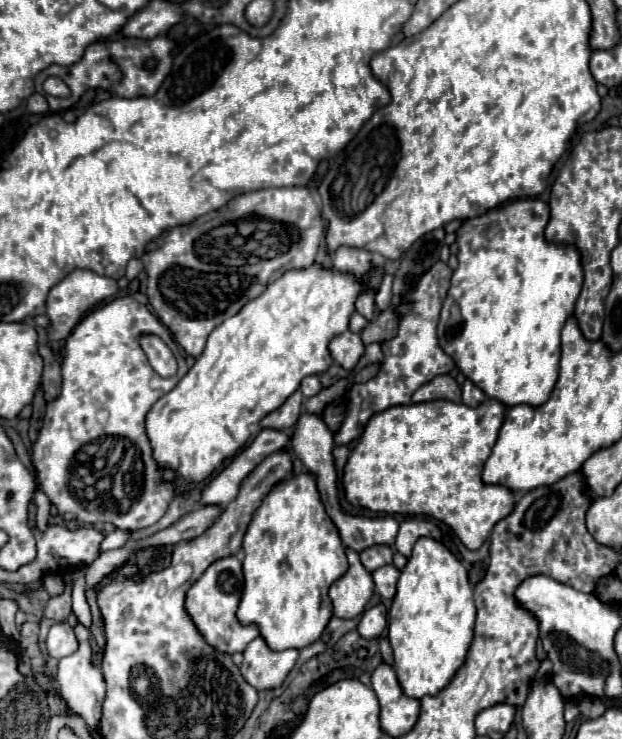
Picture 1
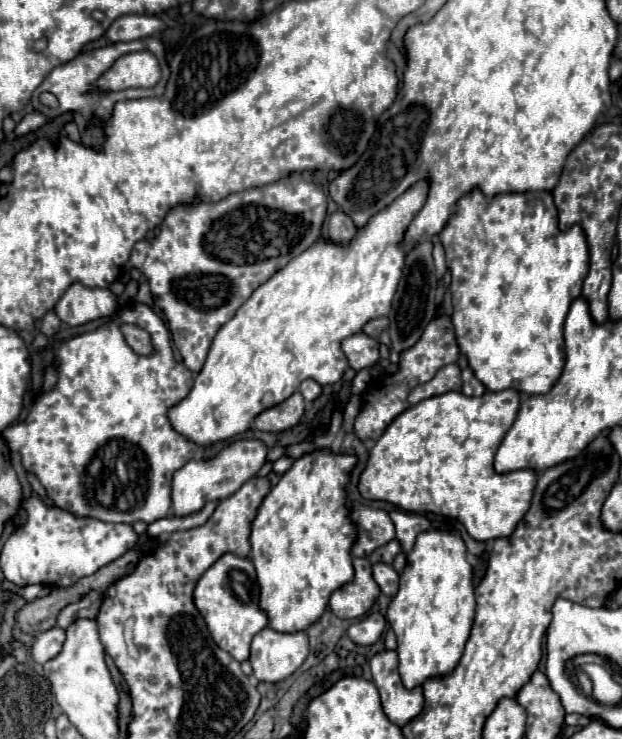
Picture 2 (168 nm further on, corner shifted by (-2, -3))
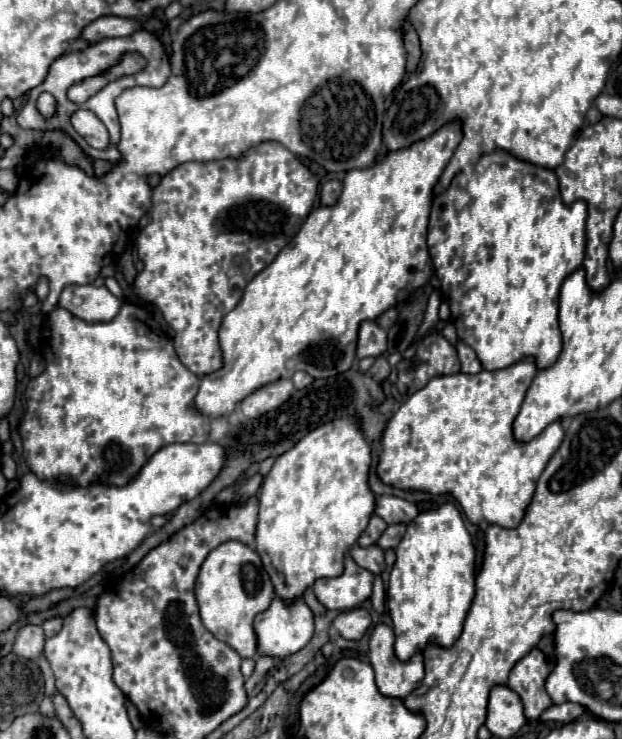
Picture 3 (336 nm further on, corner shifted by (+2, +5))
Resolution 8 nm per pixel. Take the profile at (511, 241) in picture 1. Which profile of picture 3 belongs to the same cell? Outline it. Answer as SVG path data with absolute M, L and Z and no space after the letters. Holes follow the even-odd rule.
M495 149L493 153L487 153L479 159L479 163L463 169L461 173L457 173L453 177L453 181L449 183L447 189L443 189L443 193L439 193L433 201L431 207L431 219L429 219L429 233L427 233L427 245L429 245L429 255L433 259L435 265L435 273L437 279L441 283L441 295L447 301L449 309L451 309L451 323L457 329L457 335L463 343L467 343L469 347L473 347L473 351L477 353L483 369L487 371L495 371L495 369L503 369L509 367L525 357L535 357L537 359L537 367L545 369L551 367L559 353L561 353L561 331L559 331L559 319L557 319L557 311L559 311L559 289L565 281L567 275L571 275L573 271L577 271L585 259L585 219L587 219L587 203L585 201L575 201L571 205L563 203L561 193L559 193L559 181L555 171L545 169L545 167L537 167L531 165L527 161L517 159L515 155L511 155L509 151L503 149Z

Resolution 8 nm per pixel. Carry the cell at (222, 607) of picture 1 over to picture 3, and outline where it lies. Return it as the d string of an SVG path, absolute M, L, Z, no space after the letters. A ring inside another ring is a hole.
M227 541L215 547L201 565L195 595L201 611L203 625L223 643L231 645L241 657L257 655L257 637L253 619L265 611L275 597L275 589L259 555L241 541Z

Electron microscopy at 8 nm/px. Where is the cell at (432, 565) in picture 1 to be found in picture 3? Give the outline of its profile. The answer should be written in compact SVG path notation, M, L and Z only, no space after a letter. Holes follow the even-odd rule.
M447 501L437 509L419 513L415 521L407 525L407 531L395 553L397 561L391 569L387 587L387 607L395 629L395 655L401 661L407 661L415 655L415 651L423 651L429 641L435 641L441 647L451 647L461 635L463 621L475 597L475 547L459 509Z

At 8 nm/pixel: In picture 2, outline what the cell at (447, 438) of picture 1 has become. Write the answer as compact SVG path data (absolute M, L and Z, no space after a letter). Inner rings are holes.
M513 389L499 393L487 391L481 397L465 397L463 393L449 391L405 409L399 417L395 417L395 421L391 421L369 451L367 465L357 485L361 497L369 501L387 501L411 513L439 513L457 519L475 541L509 537L515 525L527 513L537 481L537 473L531 469L521 469L507 475L499 475L493 469L495 451L507 429L513 425L517 411L519 393Z

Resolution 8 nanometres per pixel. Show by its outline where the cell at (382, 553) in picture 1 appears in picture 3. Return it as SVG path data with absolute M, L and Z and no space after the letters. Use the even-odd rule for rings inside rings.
M403 523L389 525L389 527L385 529L385 533L379 537L377 545L379 545L381 549L395 549L395 547L399 545L399 541L401 541L403 533L405 533L405 525L403 525Z

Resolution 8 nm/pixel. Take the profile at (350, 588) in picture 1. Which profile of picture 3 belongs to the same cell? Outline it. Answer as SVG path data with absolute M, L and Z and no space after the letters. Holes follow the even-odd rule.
M345 555L345 571L335 579L317 579L313 583L315 597L321 605L335 611L347 611L359 607L371 597L373 573L359 567L351 555Z

